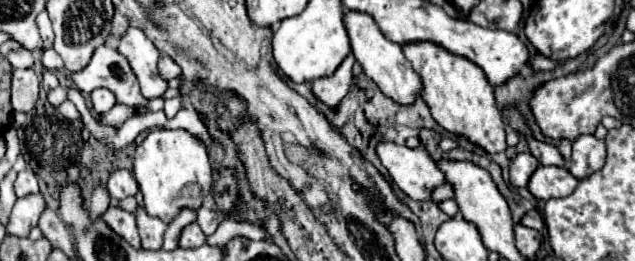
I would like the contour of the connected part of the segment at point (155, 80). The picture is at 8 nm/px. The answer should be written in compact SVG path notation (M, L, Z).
M128 28L116 50L122 56L126 56L126 60L130 62L130 66L142 86L142 94L146 98L158 98L164 94L164 90L168 88L166 80L162 80L156 72L156 62L160 58L160 52L144 36L142 30Z

